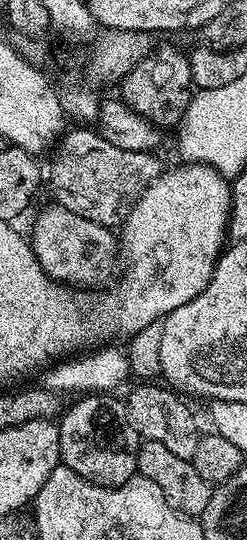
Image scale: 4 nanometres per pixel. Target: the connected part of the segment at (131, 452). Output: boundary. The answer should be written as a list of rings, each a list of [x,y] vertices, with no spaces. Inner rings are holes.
[[[112,394],[81,395],[77,404],[69,408],[67,405],[58,420],[62,463],[74,470],[74,474],[103,488],[117,488],[137,475],[136,455],[142,443],[142,437],[130,426],[125,401],[114,397]]]

